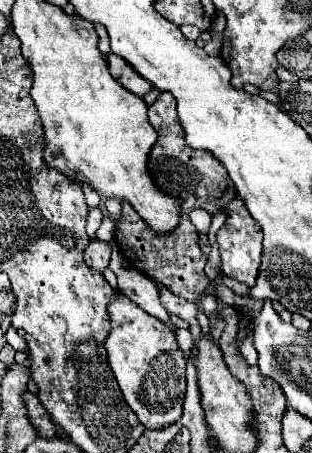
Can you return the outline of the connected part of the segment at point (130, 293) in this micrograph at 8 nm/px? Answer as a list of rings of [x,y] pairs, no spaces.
[[[116,242],[112,244],[112,258],[110,258],[110,268],[118,276],[118,290],[124,292],[124,296],[132,302],[136,302],[140,308],[144,308],[148,314],[160,318],[168,328],[174,330],[174,322],[170,320],[166,308],[158,300],[158,290],[152,286],[150,278],[146,278],[142,272],[136,268],[122,268],[122,252]]]

